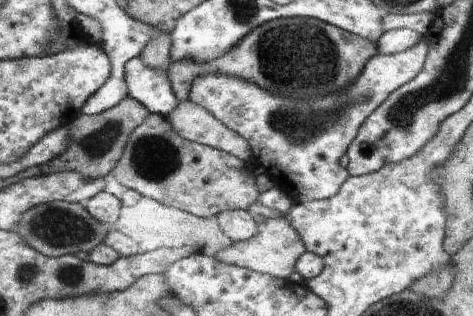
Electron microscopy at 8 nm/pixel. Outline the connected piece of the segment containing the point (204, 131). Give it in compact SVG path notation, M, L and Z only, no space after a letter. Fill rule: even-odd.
M192 100L178 102L178 106L166 116L170 126L189 141L196 141L230 153L246 163L252 157L250 145L234 130L216 120L206 108Z

